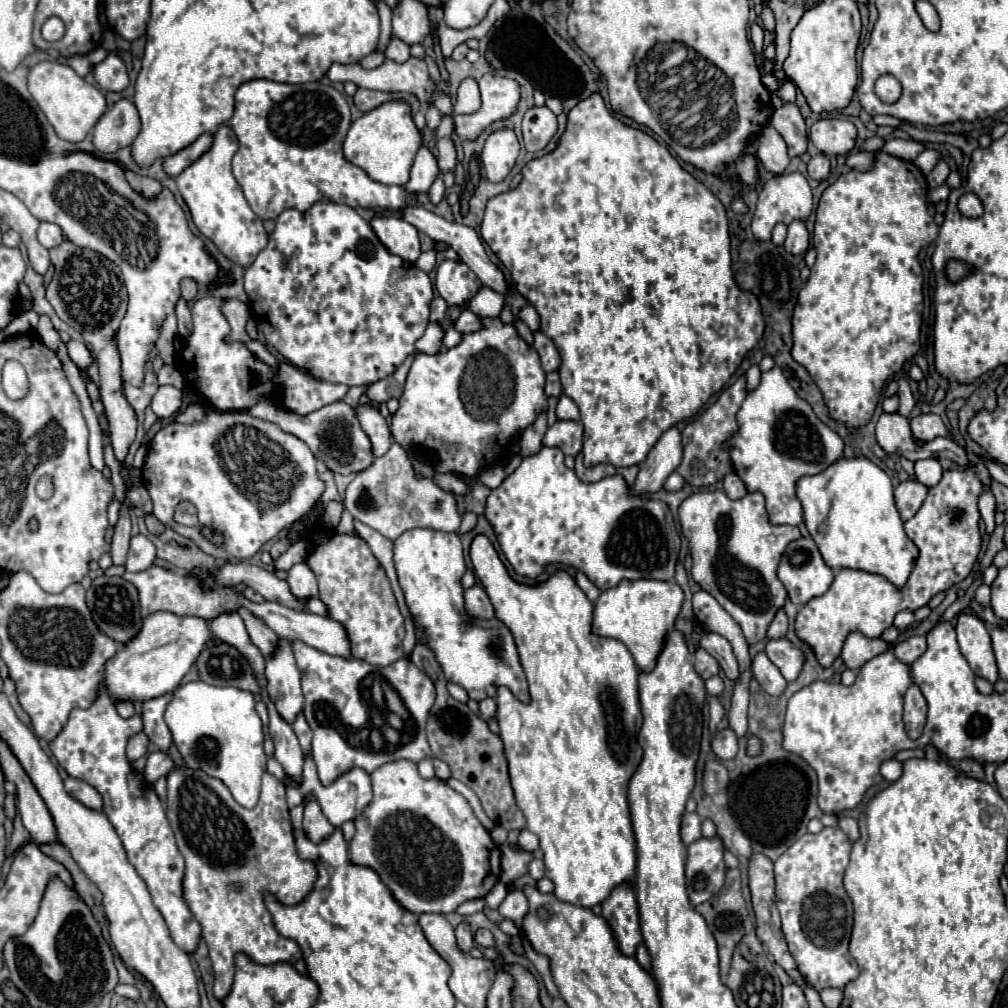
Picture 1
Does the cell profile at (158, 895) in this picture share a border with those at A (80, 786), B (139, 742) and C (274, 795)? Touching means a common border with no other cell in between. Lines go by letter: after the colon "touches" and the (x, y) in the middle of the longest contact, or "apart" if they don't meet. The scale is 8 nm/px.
A: touches (91, 786)
B: touches (126, 746)
C: touches (184, 870)

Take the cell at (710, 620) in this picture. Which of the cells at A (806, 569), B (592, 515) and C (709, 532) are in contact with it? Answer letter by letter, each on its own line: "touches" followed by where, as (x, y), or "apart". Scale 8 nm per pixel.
A: apart
B: apart
C: touches (728, 613)

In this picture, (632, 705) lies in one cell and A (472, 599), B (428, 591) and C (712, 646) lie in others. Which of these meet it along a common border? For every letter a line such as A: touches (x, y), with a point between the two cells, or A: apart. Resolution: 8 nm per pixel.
A: touches (488, 597)
B: touches (521, 666)
C: apart

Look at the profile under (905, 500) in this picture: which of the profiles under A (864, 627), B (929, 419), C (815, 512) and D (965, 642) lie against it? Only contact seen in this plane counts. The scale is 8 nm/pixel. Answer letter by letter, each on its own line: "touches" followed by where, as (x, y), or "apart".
A: touches (919, 507)
B: apart
C: touches (896, 506)
D: apart

